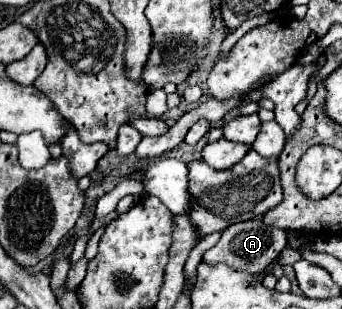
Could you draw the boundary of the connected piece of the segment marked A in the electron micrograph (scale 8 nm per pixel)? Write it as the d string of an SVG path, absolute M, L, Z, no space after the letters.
M258 219L252 221L242 221L242 223L234 223L230 227L226 227L222 231L222 237L218 241L216 247L208 249L204 253L204 259L208 265L230 265L232 269L242 269L248 273L260 273L262 269L266 269L286 247L286 231L278 229L278 227L268 227Z

